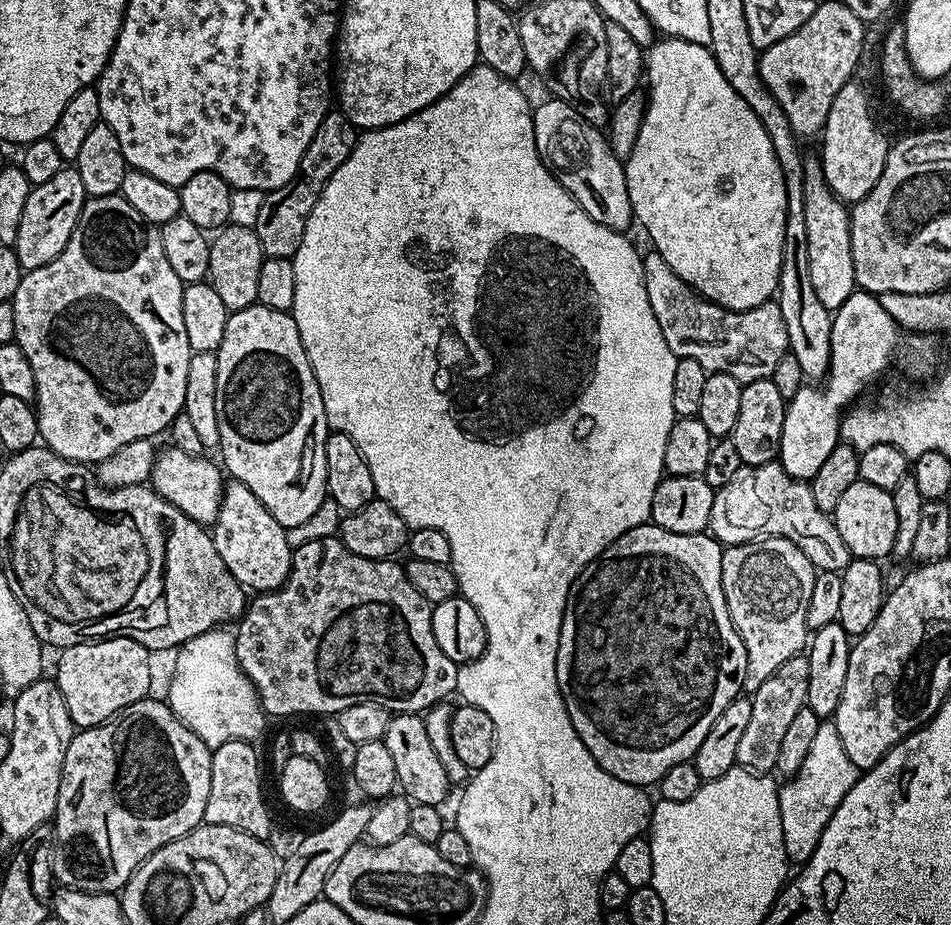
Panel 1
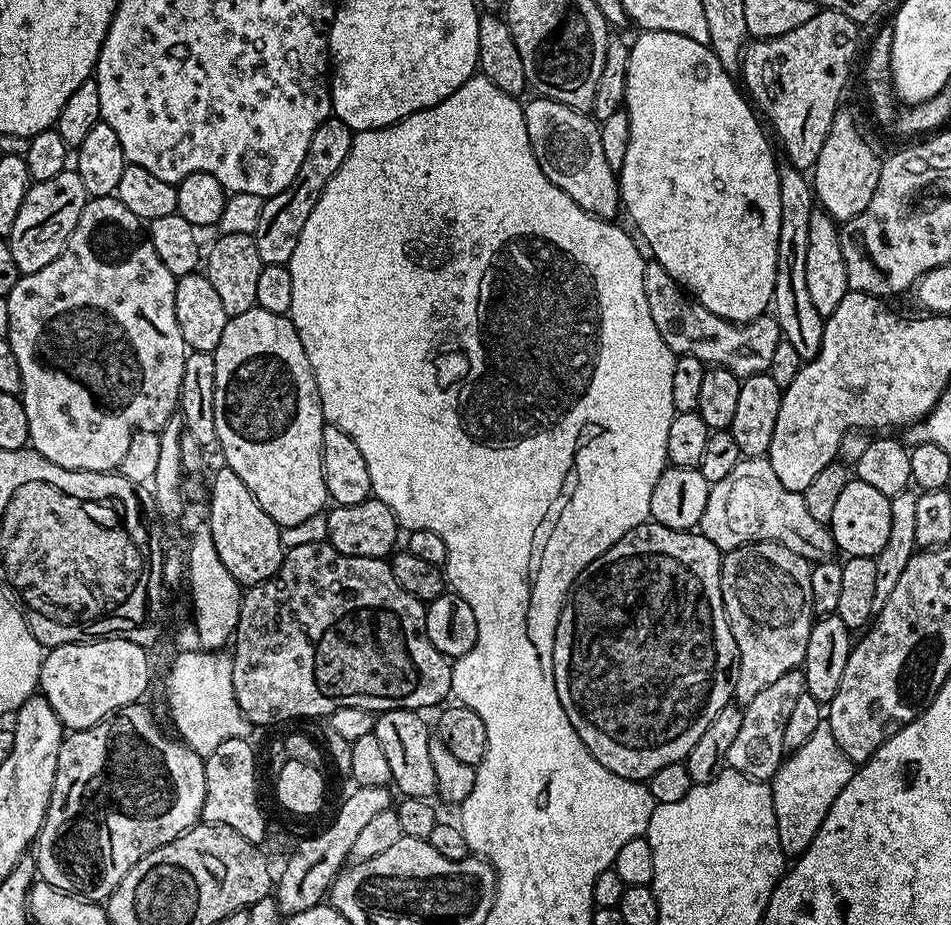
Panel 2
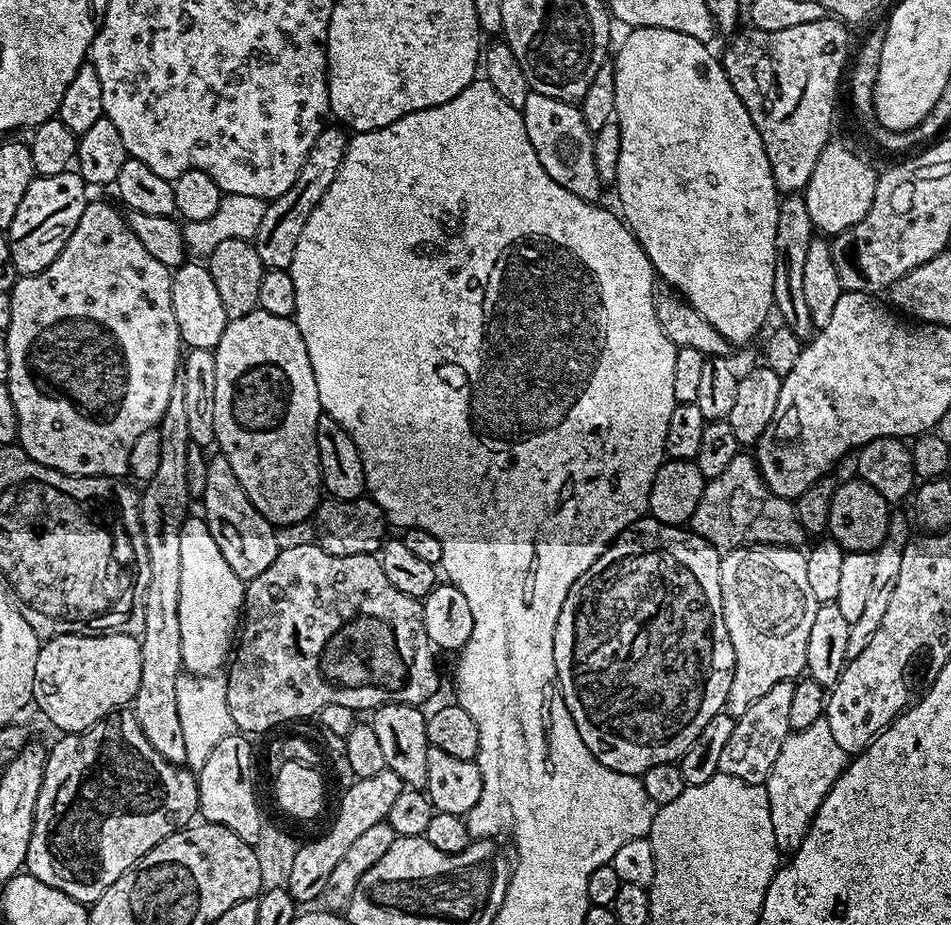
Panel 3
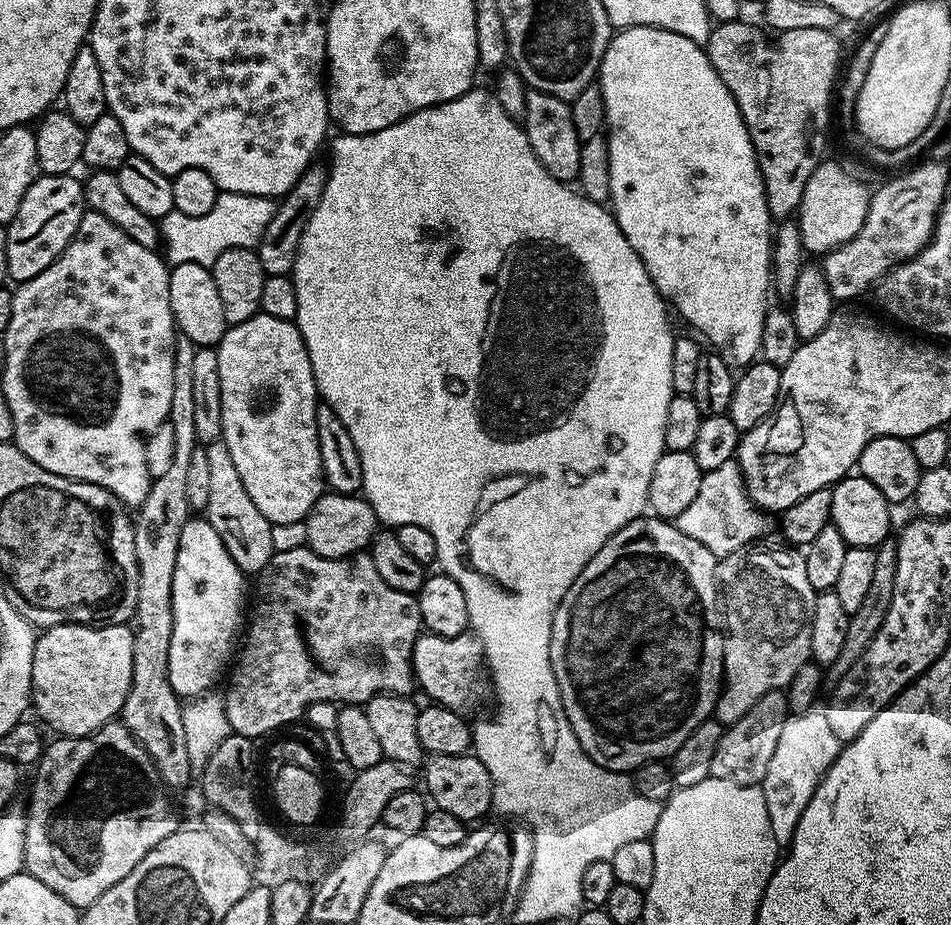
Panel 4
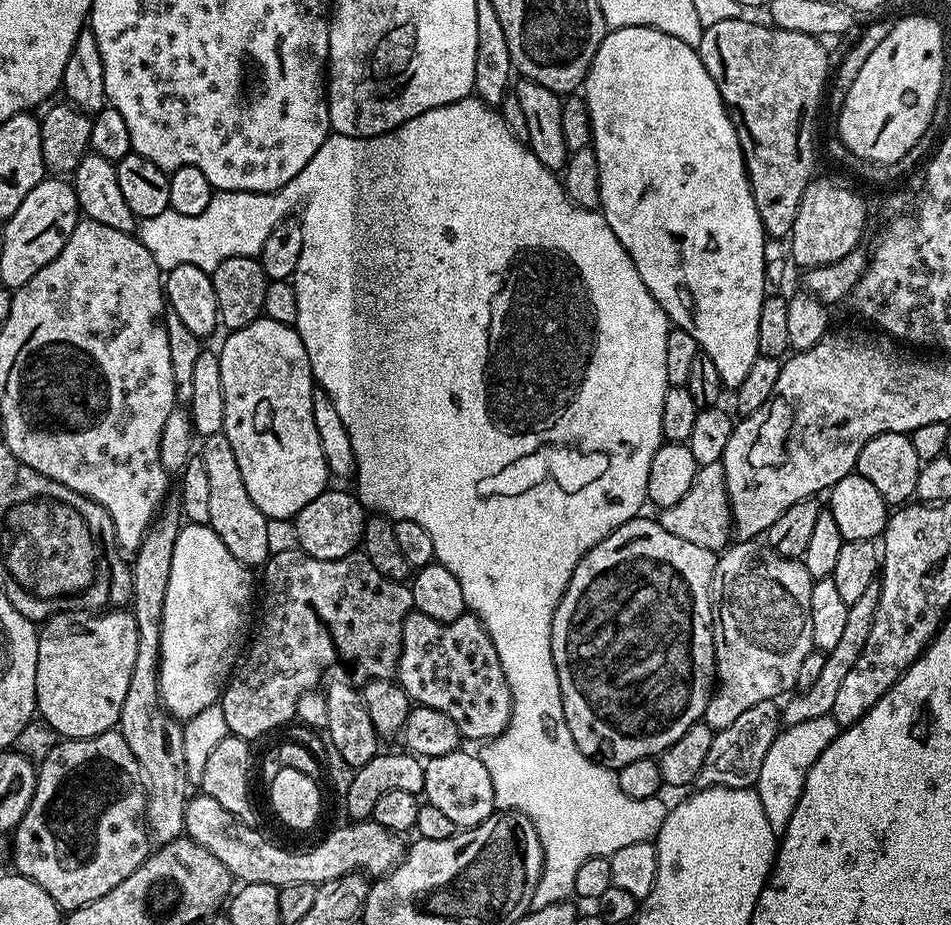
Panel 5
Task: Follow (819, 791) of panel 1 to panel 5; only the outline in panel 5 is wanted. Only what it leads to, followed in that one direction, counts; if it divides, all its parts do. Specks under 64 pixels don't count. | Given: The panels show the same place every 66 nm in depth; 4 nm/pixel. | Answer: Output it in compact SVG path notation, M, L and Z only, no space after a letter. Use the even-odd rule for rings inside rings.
M829 714L822 718L810 718L810 722L789 724L783 730L777 731L776 736L772 739L770 750L766 750L766 758L762 758L762 774L758 774L754 785L756 793L762 798L762 810L766 810L766 819L770 821L770 826L778 834L783 833L784 827L790 822L790 814L794 814L794 810L798 806L798 798L804 789L806 774L814 766L814 762L820 757L822 750L826 750L826 746L830 746L830 742L834 742L838 725L836 719Z

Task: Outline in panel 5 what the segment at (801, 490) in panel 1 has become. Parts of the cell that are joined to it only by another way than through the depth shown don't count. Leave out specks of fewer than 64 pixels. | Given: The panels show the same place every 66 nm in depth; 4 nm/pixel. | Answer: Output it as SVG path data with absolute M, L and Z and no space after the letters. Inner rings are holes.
M723 463L699 465L694 482L690 490L686 490L682 502L674 502L674 506L659 509L658 519L663 528L674 534L674 538L686 538L686 542L694 542L694 546L713 550L729 547L728 535L732 532L734 513L732 505L728 502Z

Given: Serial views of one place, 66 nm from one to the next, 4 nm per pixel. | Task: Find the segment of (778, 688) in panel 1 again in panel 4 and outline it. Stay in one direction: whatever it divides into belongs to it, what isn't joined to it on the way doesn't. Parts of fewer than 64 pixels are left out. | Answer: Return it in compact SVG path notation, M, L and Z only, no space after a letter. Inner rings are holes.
M783 691L767 692L759 704L754 705L745 716L738 718L738 722L727 725L722 742L718 742L718 750L714 750L714 762L710 762L711 776L726 778L739 784L763 785L766 766L770 766L774 746L778 746L778 734L782 734L786 719L783 711L776 711L783 709L785 704L786 696Z

